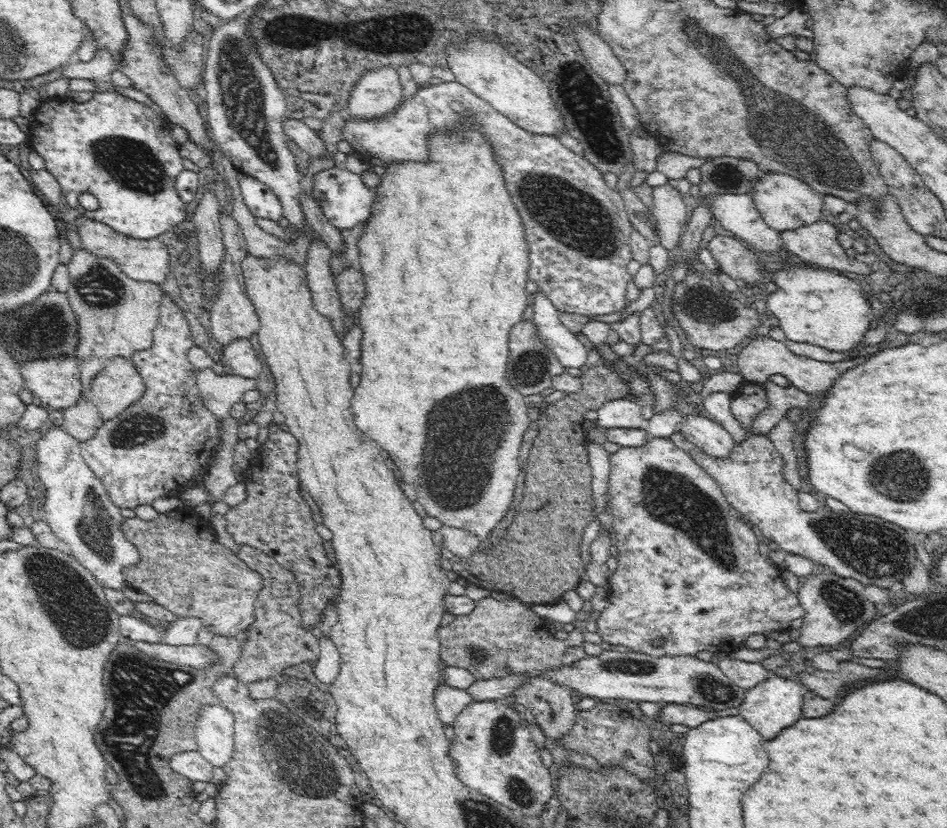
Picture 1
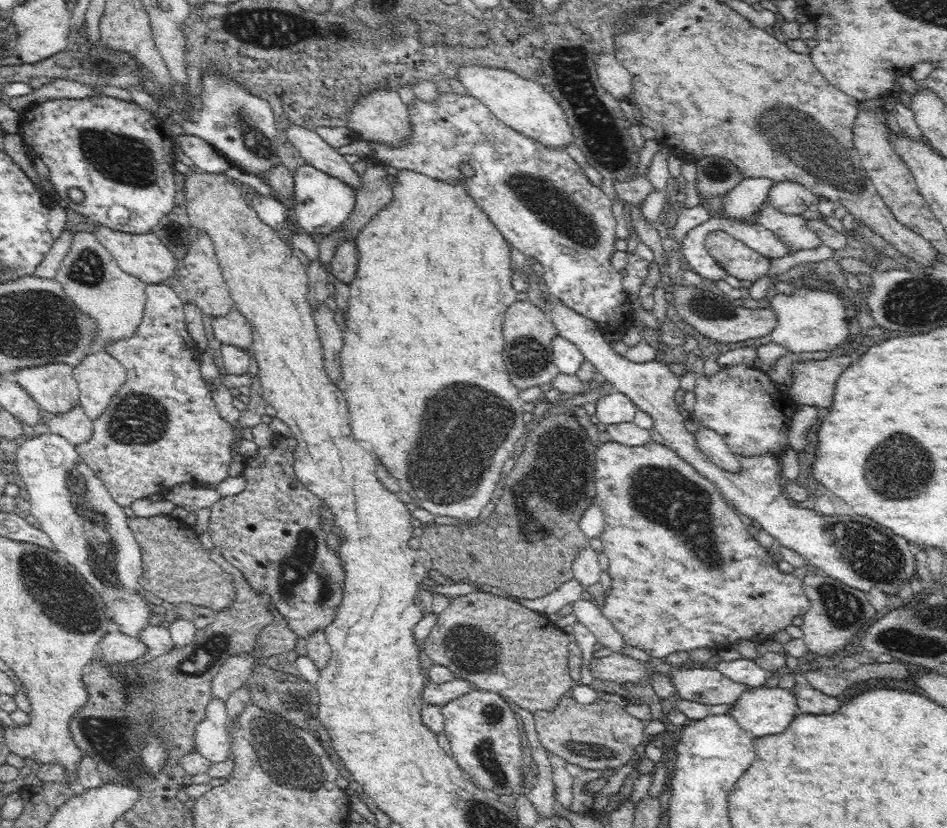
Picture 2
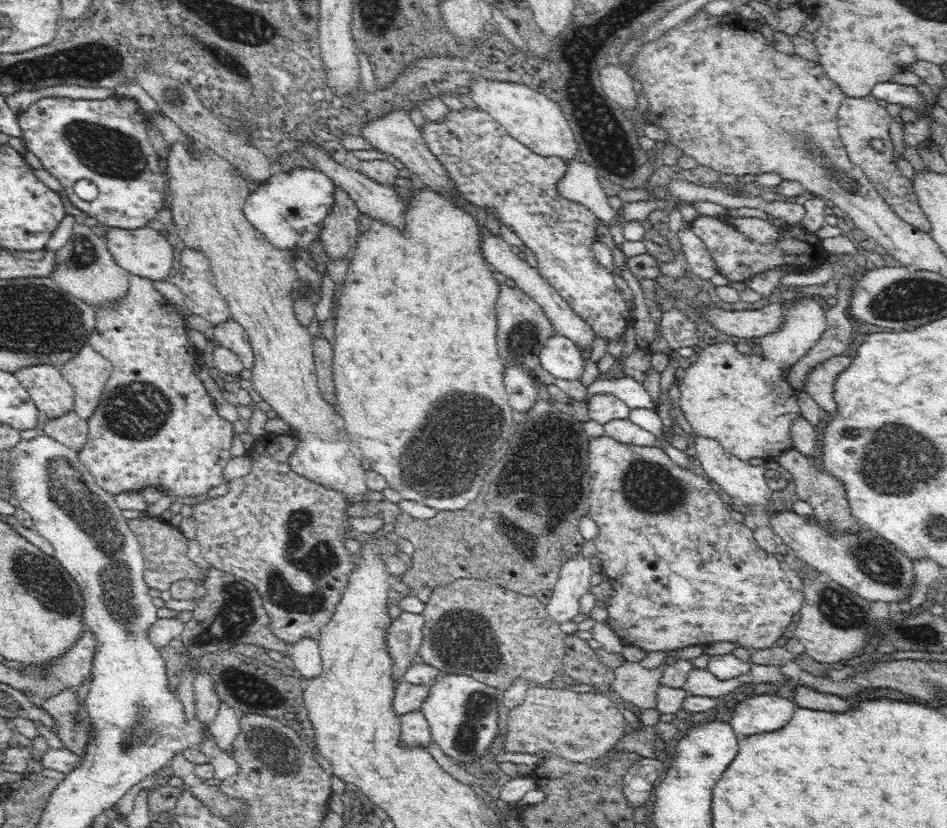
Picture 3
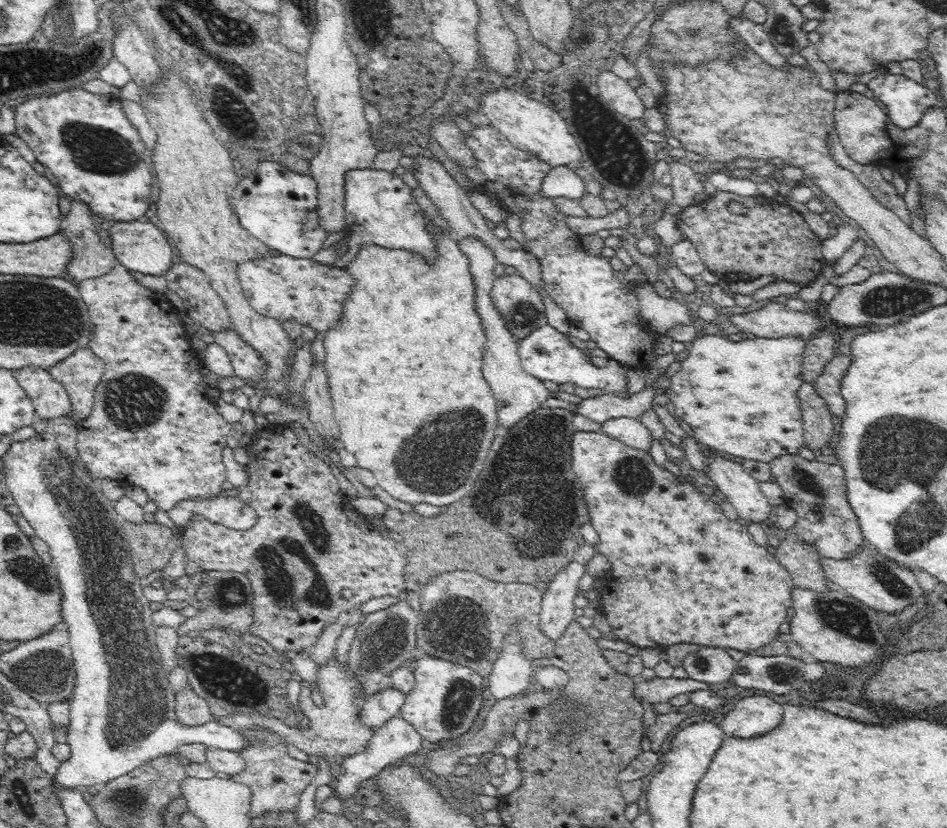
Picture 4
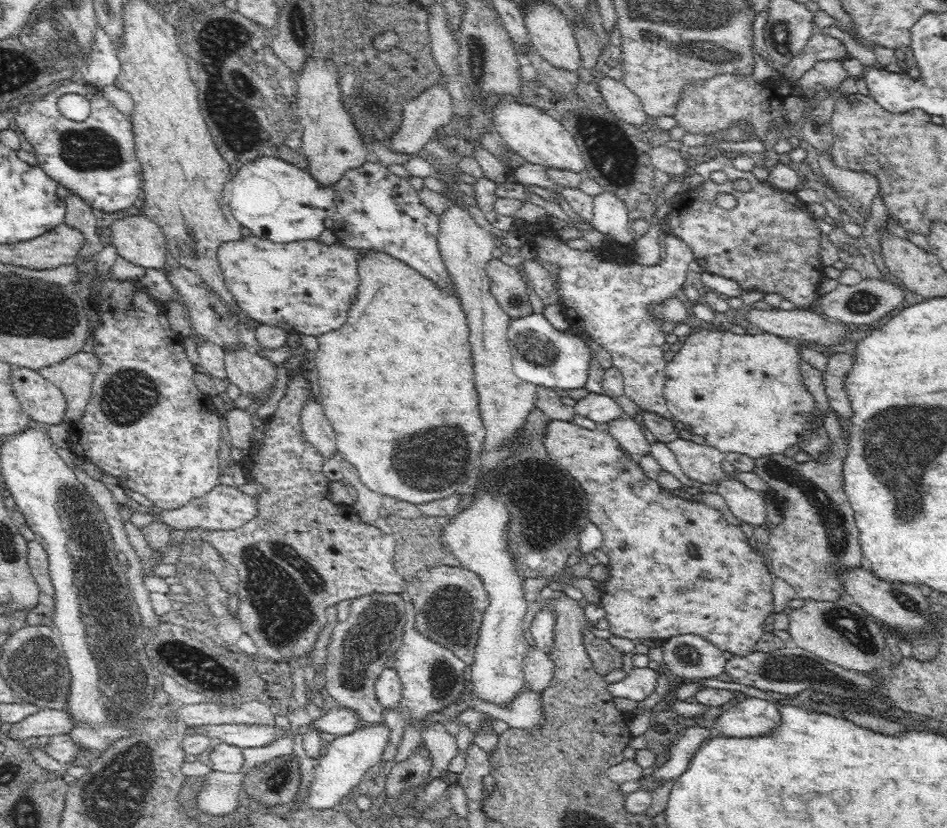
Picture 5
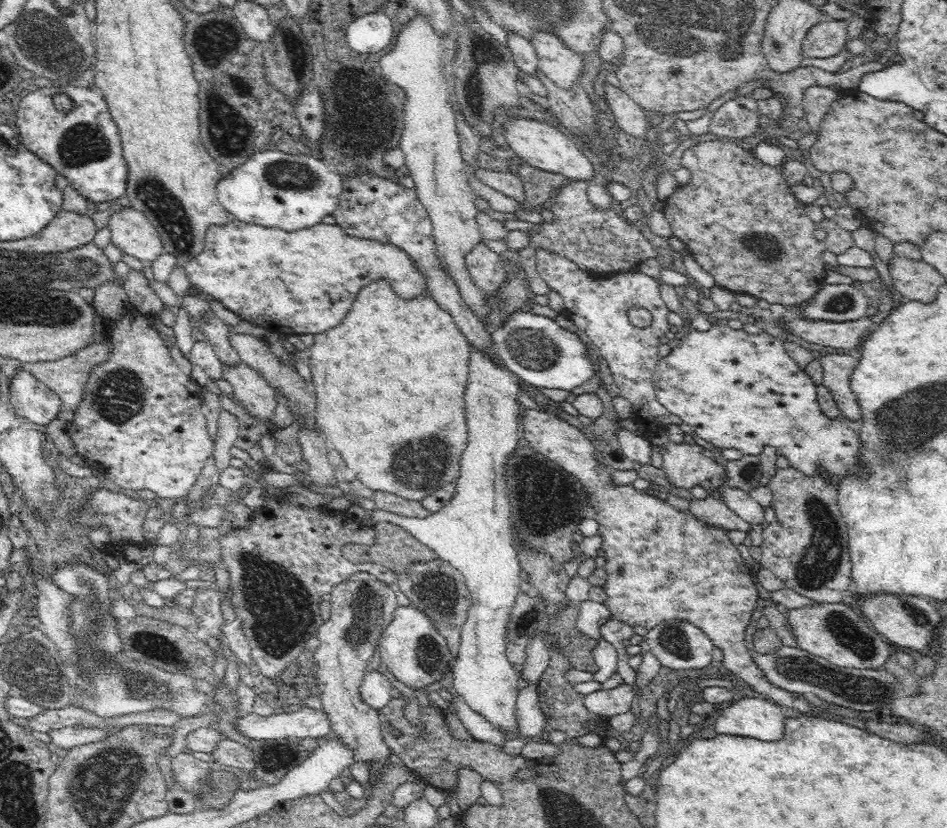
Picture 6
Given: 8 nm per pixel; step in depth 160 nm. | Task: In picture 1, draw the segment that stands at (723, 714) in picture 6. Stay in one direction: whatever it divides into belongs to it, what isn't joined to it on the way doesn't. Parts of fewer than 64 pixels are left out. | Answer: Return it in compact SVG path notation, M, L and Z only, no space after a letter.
M772 673L760 685L753 686L745 692L744 700L738 707L739 715L745 719L752 729L755 729L764 738L776 738L782 730L794 726L798 719L803 718L805 686L796 682L788 674Z

